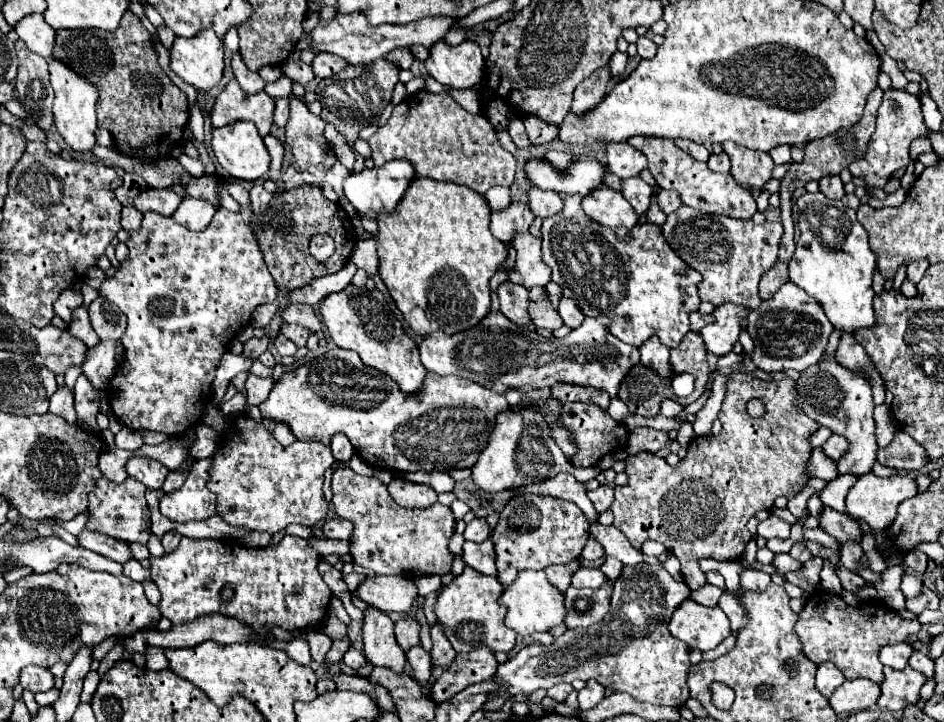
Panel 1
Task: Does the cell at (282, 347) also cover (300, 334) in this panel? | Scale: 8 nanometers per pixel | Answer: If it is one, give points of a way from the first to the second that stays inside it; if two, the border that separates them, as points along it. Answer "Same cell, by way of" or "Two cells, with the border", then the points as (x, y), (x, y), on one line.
Two cells, with the border (279, 334), (283, 334), (287, 339), (293, 341), (293, 343), (295, 343), (295, 345), (297, 345), (297, 347), (300, 350)

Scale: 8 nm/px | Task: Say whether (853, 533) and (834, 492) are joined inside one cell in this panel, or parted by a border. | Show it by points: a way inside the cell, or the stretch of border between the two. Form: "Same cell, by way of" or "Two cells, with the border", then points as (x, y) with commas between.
Two cells, with the border (823, 505), (832, 507), (833, 509), (835, 509), (835, 511), (838, 511), (839, 513), (849, 516)

